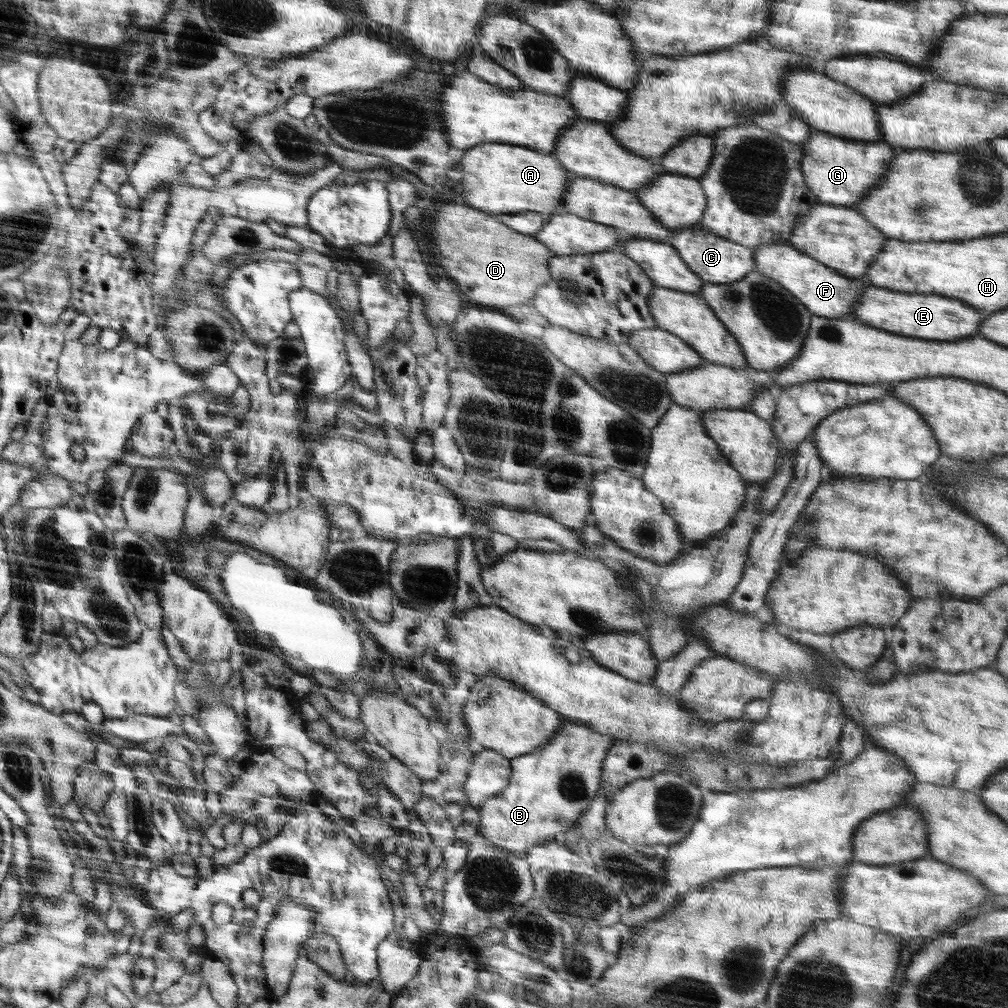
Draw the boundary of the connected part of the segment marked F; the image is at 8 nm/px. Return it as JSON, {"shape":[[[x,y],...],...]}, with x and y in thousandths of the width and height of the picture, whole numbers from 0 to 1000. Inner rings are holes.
{"shape":[[[755,242],[748,247],[749,268],[783,288],[807,312],[821,315],[843,315],[854,290],[865,283],[859,274],[841,276],[808,258],[784,242]]]}

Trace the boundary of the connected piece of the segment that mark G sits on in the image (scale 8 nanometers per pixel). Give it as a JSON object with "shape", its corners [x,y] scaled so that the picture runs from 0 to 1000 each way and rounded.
{"shape":[[[808,129],[795,144],[799,182],[815,202],[845,204],[876,178],[895,147],[876,140],[850,140]]]}

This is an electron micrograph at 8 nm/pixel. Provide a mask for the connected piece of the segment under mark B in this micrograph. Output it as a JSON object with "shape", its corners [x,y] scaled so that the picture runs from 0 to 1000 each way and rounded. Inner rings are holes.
{"shape":[[[560,712],[559,720],[541,739],[532,741],[523,749],[507,753],[507,778],[494,790],[478,798],[474,804],[475,813],[471,815],[474,826],[478,826],[488,839],[502,843],[507,850],[522,854],[524,843],[532,841],[532,837],[557,832],[561,825],[567,825],[571,821],[572,813],[580,807],[595,782],[598,756],[608,737],[606,730],[590,725],[579,717]]]}

